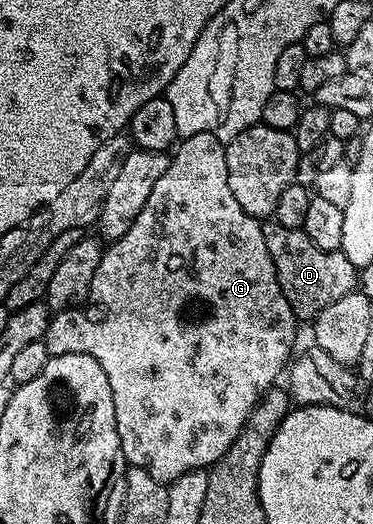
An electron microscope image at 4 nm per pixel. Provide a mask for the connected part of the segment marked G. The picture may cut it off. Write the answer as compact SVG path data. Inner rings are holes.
M208 131L186 136L174 148L170 161L169 169L165 169L165 173L157 177L157 185L153 185L153 193L149 193L149 201L145 201L145 209L137 213L137 221L133 221L129 233L114 240L104 250L101 265L97 265L97 273L93 273L93 285L87 298L78 309L52 314L45 336L51 356L81 353L93 357L101 365L101 369L105 369L105 377L109 377L109 389L113 389L117 437L121 437L124 460L132 467L145 469L149 477L157 477L157 481L168 485L190 471L209 469L225 454L229 445L237 441L239 431L245 425L251 410L259 404L259 398L276 386L278 379L275 378L278 375L280 378L290 364L293 358L291 346L295 343L297 326L293 309L277 281L273 257L269 257L269 249L265 249L263 223L256 216L245 213L245 209L241 209L241 201L233 197L233 189L229 189L227 148L224 140ZM191 299L211 299L211 319L207 319L203 327L199 327L199 323L191 327L191 319L183 319L183 315L179 315L179 311L183 311L183 303L191 303Z

